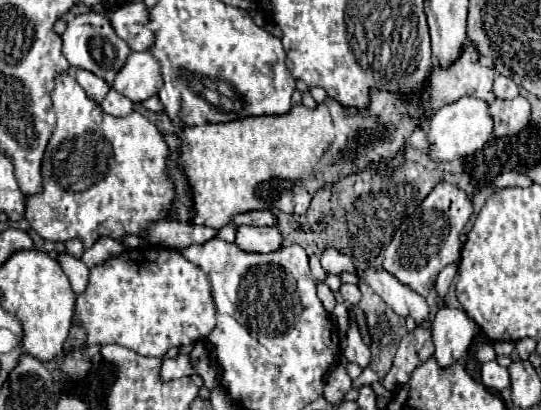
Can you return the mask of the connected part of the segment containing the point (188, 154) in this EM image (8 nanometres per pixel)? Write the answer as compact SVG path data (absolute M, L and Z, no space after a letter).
M465 42L461 56L451 66L433 64L429 78L421 92L385 92L379 88L369 90L369 106L355 112L351 116L335 98L327 96L325 102L315 108L307 108L303 104L295 104L287 114L281 116L247 116L225 124L201 124L193 128L181 130L181 158L183 170L189 178L193 190L193 208L195 208L195 224L205 224L211 228L223 228L231 222L231 216L249 212L249 210L269 210L277 208L287 214L305 214L313 196L321 188L331 188L337 180L365 172L371 164L385 162L387 158L395 158L405 150L407 138L421 128L425 120L429 120L439 108L453 104L463 96L475 96L485 102L493 102L493 78L495 72L491 68L481 68L479 52L473 42Z

